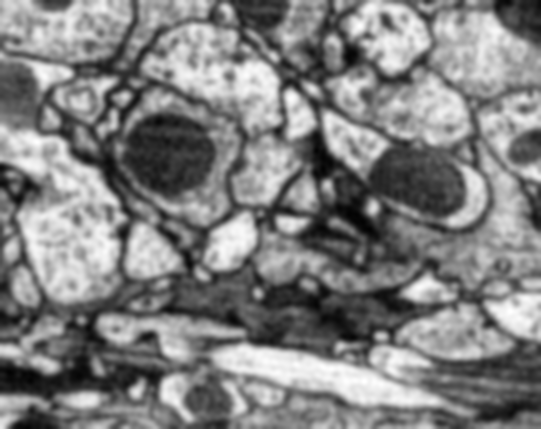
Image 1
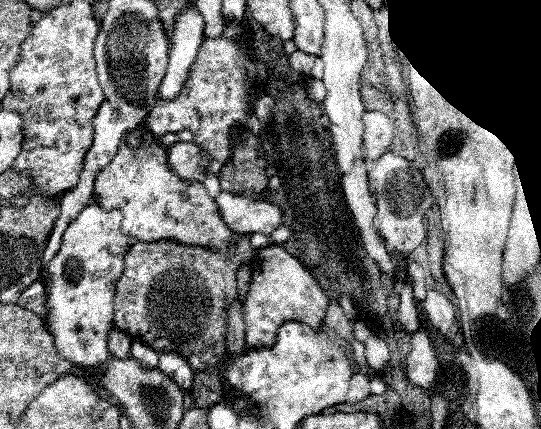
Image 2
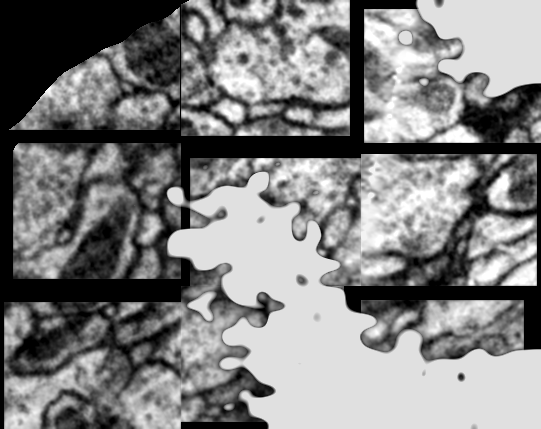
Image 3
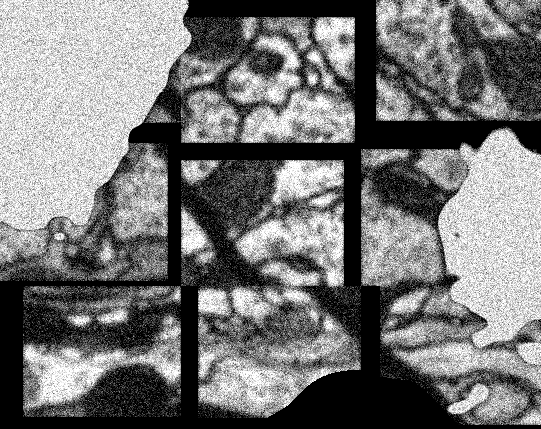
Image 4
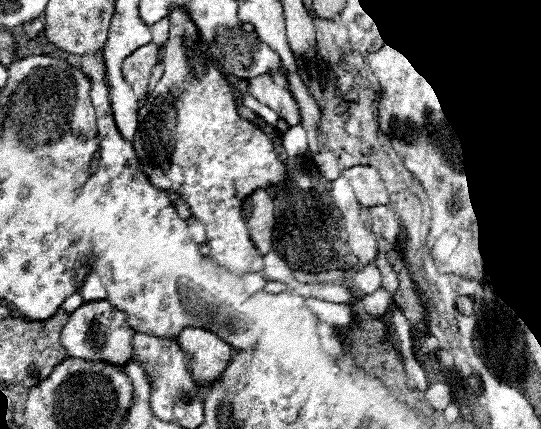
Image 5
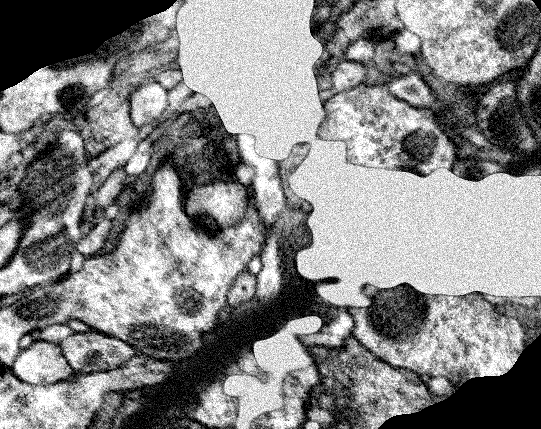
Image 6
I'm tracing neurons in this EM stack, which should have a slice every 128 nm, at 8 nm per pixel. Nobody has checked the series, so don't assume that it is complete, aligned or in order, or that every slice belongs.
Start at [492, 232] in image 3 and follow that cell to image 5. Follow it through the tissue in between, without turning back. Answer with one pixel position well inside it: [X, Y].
[263, 87]

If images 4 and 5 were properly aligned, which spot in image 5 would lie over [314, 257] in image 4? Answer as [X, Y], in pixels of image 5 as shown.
[236, 199]

